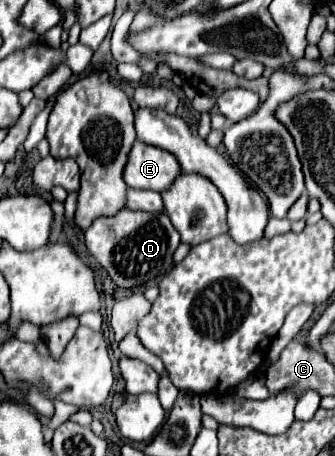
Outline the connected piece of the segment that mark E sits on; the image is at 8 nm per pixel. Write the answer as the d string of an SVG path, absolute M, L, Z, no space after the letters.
M136 140L124 166L124 182L128 182L130 188L162 192L180 172L180 164L174 154Z

